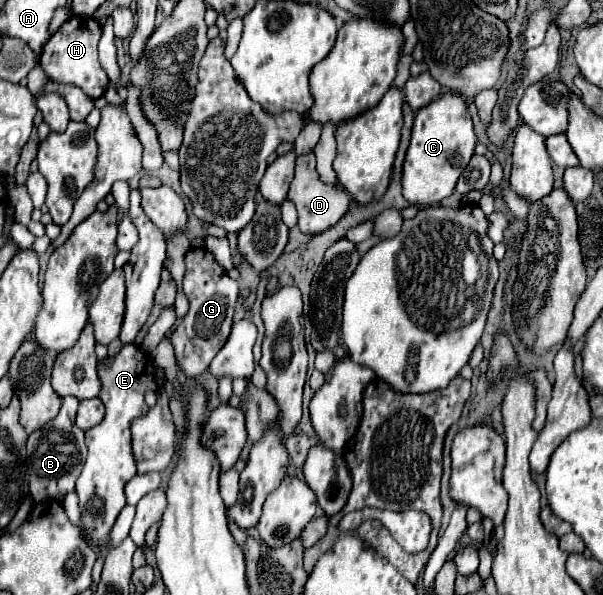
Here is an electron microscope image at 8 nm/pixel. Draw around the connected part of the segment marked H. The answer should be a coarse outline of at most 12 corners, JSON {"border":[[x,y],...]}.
{"border":[[71,17],[45,43],[51,81],[91,99],[109,87],[97,45],[101,25]]}

